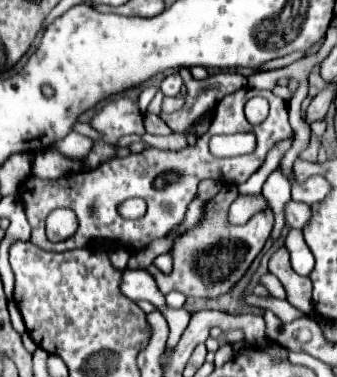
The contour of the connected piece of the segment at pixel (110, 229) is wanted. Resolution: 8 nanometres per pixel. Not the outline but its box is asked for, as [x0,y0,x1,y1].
[19,88,293,252]

